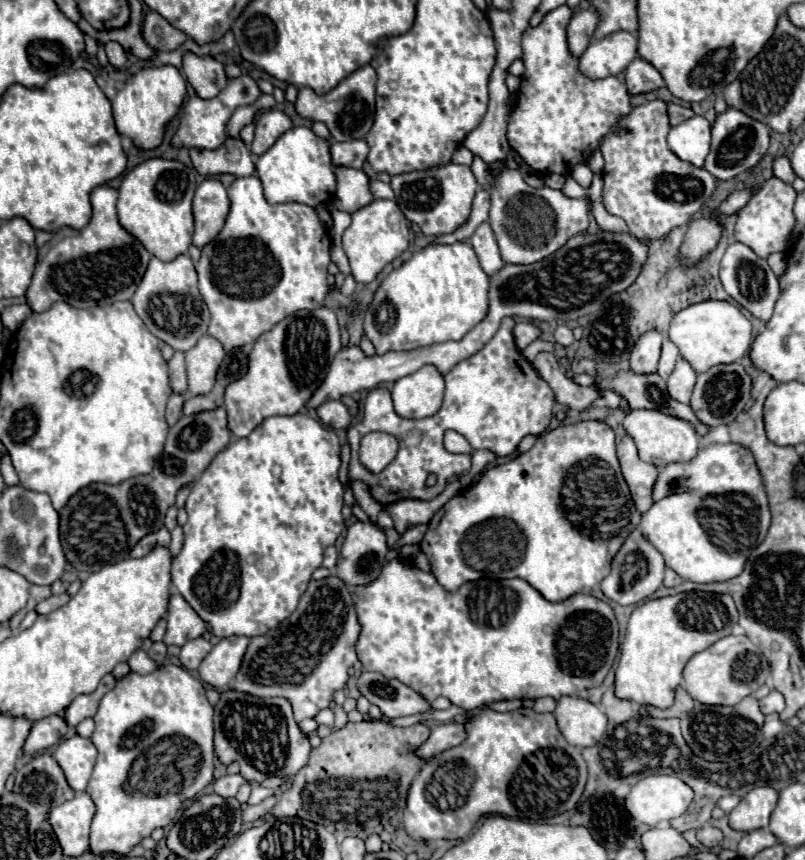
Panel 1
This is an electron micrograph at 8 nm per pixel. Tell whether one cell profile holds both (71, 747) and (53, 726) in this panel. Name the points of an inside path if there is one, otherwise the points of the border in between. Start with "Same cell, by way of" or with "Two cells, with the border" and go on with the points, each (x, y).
Two cells, with the border (51, 750), (52, 748), (55, 748), (61, 741), (63, 741), (63, 739), (65, 739), (65, 737), (67, 737), (70, 733)

